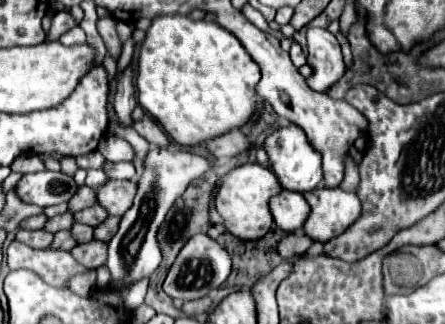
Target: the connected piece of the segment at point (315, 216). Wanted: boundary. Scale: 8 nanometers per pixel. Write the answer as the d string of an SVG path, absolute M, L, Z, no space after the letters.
M318 186L316 190L306 192L304 198L310 204L310 214L302 226L304 234L322 244L342 234L362 210L358 196L344 192L342 188Z

